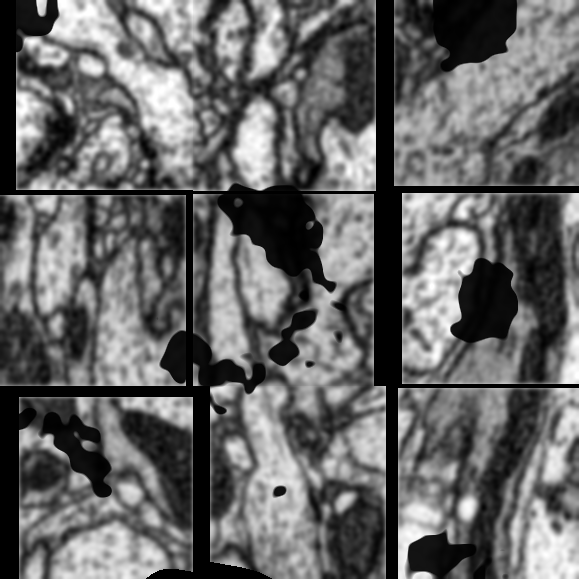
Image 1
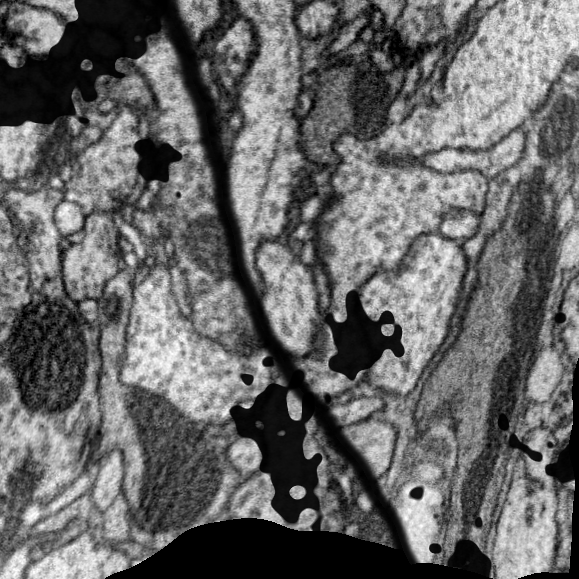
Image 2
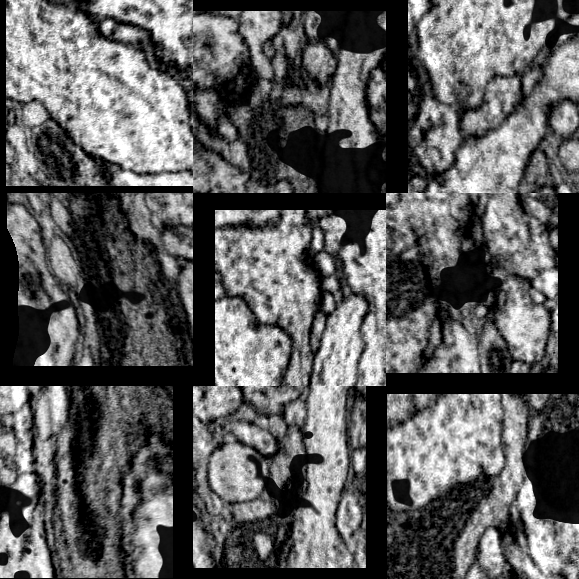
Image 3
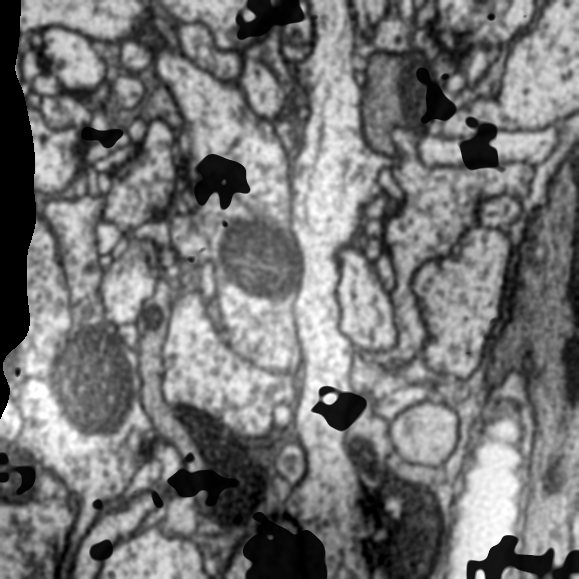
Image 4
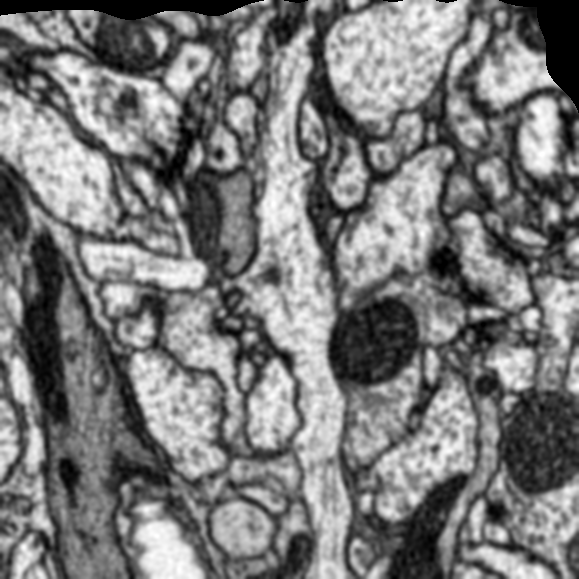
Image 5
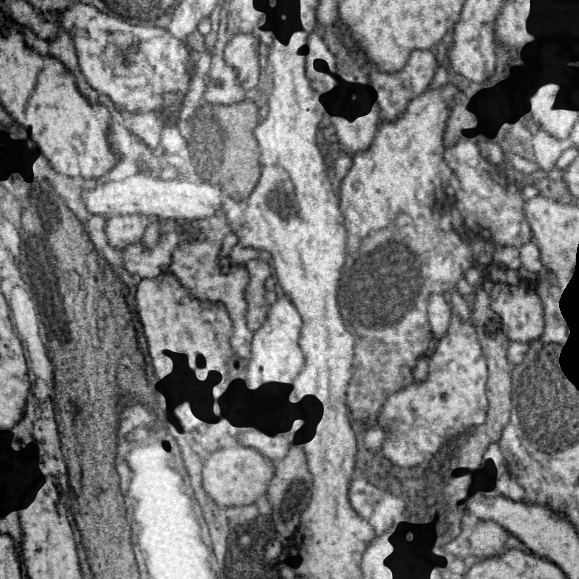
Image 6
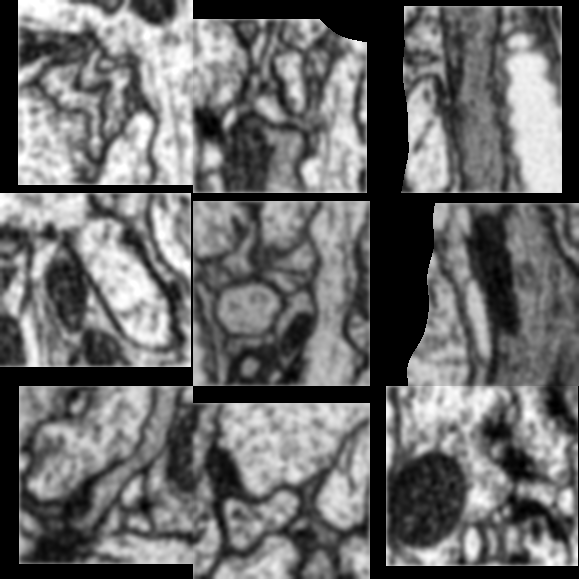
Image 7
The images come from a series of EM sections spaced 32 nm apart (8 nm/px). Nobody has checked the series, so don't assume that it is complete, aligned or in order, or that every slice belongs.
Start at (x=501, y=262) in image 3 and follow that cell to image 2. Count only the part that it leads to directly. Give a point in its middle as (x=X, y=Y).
(x=103, y=177)

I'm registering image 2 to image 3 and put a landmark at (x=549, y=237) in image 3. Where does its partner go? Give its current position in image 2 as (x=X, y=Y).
(x=72, y=167)

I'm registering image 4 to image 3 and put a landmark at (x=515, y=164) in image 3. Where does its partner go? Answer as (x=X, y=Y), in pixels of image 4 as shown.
(x=186, y=102)

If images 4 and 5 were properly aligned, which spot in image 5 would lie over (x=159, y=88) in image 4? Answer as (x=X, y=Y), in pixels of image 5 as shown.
(x=459, y=174)

